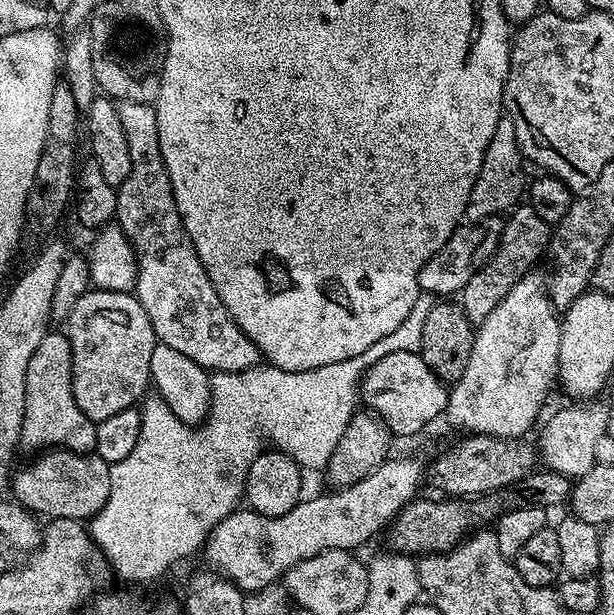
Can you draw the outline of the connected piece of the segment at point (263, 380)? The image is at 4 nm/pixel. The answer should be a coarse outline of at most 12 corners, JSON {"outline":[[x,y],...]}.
{"outline":[[435,296],[336,365],[211,374],[210,411],[140,407],[90,538],[150,583],[201,552],[271,448],[329,467],[380,357]]}

